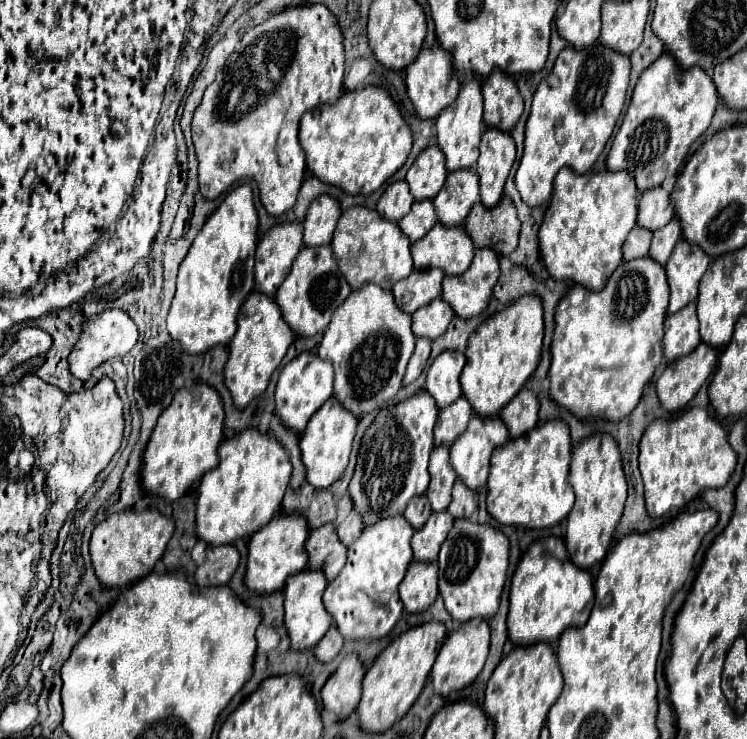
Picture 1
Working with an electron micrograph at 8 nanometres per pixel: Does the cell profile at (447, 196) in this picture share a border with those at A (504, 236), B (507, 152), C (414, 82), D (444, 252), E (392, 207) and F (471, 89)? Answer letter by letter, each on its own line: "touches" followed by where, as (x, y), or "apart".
A: touches (469, 213)
B: touches (478, 183)
C: apart
D: touches (449, 226)
E: apart
F: touches (461, 169)

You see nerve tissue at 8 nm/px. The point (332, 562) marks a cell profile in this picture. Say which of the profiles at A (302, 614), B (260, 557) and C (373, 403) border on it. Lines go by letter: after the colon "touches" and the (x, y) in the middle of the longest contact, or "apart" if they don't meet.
A: touches (320, 571)
B: touches (306, 549)
C: apart

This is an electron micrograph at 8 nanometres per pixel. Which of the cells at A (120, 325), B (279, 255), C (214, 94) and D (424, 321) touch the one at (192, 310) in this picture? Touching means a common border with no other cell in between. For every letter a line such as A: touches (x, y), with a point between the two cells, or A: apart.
A: apart
B: touches (253, 263)
C: touches (233, 186)
D: apart

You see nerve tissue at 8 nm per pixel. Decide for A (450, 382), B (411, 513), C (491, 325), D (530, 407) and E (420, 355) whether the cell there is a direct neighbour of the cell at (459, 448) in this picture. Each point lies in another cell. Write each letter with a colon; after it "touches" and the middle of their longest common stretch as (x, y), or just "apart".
A: apart
B: apart
C: touches (486, 418)
D: touches (506, 426)
E: apart

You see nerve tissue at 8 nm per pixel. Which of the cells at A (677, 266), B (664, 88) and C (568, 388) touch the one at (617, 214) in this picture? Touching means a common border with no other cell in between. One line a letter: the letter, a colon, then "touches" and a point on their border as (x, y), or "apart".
A: apart
B: touches (629, 174)
C: touches (596, 290)

